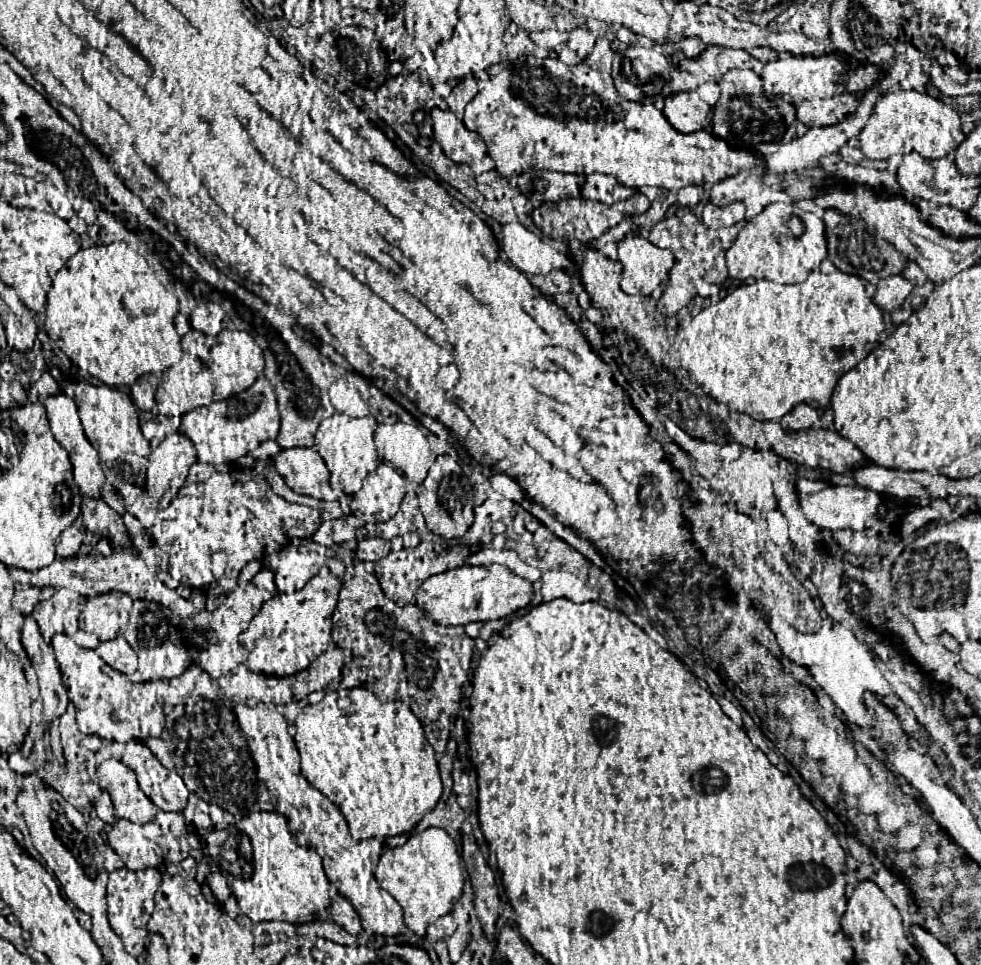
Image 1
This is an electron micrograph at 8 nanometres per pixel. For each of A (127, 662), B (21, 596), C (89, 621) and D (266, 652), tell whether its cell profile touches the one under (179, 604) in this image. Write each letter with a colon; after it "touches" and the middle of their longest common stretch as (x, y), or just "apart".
A: apart
B: touches (30, 585)
C: touches (108, 592)
D: apart

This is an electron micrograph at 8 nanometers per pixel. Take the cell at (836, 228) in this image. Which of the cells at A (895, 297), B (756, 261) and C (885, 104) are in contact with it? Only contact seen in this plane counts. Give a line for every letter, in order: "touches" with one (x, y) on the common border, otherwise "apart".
A: touches (887, 276)
B: touches (824, 234)
C: apart

